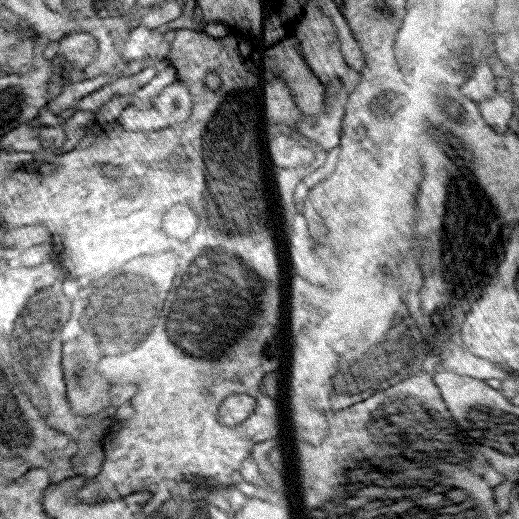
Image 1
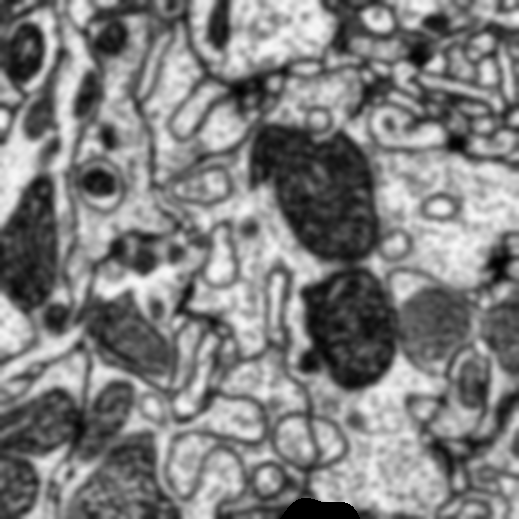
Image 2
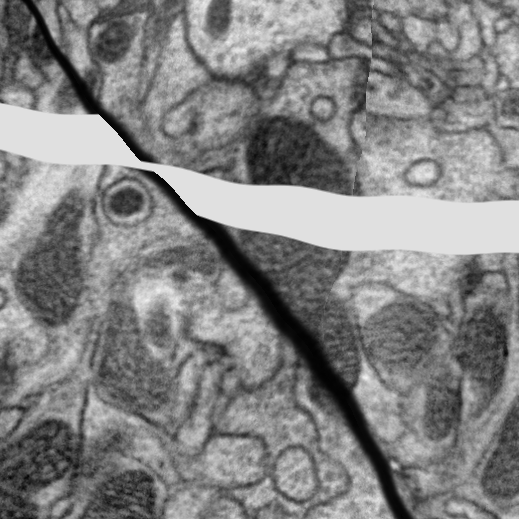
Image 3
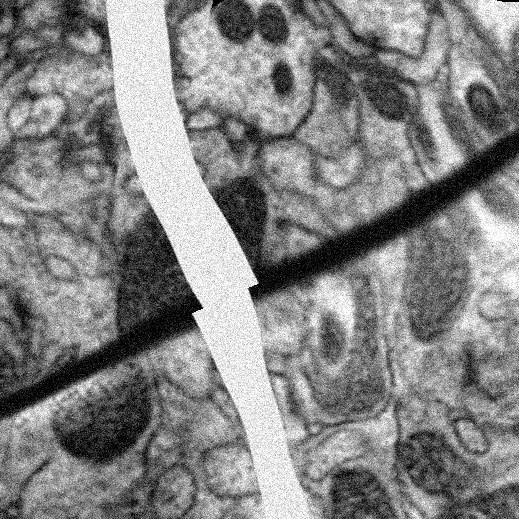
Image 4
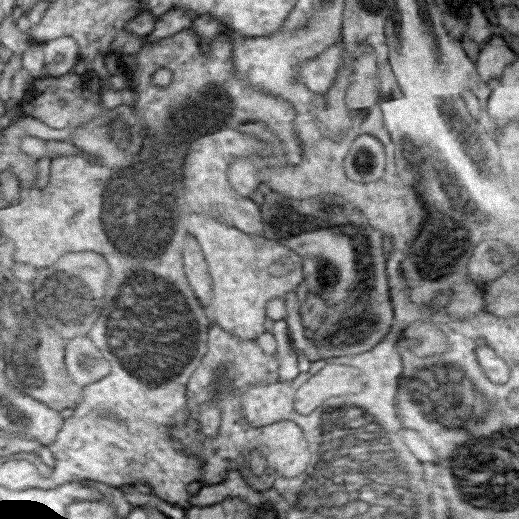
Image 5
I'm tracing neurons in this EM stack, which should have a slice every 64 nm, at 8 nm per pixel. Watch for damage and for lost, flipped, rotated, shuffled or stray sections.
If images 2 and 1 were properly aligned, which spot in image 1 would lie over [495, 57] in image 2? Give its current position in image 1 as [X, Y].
[67, 56]

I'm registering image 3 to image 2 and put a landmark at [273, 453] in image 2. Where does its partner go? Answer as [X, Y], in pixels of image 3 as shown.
[275, 491]

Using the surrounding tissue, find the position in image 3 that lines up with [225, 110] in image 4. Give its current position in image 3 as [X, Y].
[287, 40]

